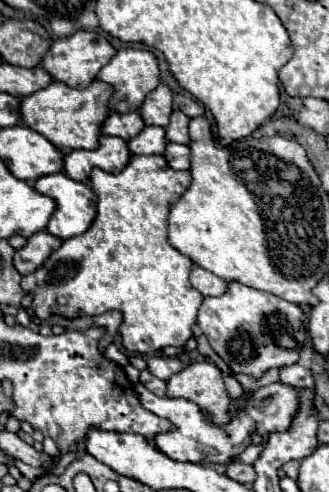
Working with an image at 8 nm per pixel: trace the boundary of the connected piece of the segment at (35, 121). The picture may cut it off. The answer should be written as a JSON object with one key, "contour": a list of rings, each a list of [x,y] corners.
{"contour":[[[94,80],[88,88],[70,88],[62,82],[50,82],[46,88],[20,98],[20,120],[34,132],[42,134],[48,142],[52,142],[58,150],[96,150],[100,126],[108,116],[106,102],[112,96],[112,88],[106,82]]]}

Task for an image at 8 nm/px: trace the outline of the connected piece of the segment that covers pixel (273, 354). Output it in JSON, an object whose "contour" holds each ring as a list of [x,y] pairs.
{"contour":[[[228,282],[228,290],[222,296],[204,298],[198,310],[198,326],[208,338],[212,350],[230,366],[232,372],[242,372],[254,378],[260,378],[270,368],[294,364],[294,360],[290,360],[290,348],[300,350],[308,336],[304,312],[298,304],[248,288],[240,282]]]}

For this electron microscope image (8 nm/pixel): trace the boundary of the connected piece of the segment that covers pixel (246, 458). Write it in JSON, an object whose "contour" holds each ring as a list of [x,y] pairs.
{"contour":[[[251,444],[244,452],[242,452],[242,454],[238,454],[238,460],[240,460],[240,462],[244,462],[244,464],[254,464],[254,460],[258,458],[264,447],[264,444]]]}

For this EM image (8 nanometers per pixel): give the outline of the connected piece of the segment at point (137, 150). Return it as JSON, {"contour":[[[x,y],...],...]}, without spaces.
{"contour":[[[146,126],[138,136],[128,140],[130,154],[162,154],[164,146],[164,128],[158,126]]]}

